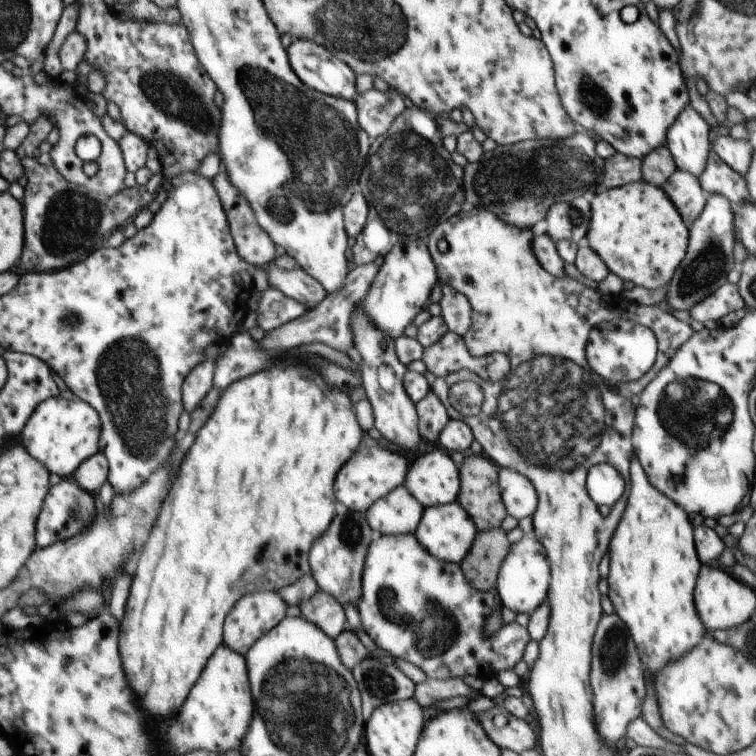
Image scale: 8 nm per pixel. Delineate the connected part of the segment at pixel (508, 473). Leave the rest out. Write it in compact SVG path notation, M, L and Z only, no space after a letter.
M499 469L499 487L507 514L519 521L535 513L538 495L526 476L516 469Z

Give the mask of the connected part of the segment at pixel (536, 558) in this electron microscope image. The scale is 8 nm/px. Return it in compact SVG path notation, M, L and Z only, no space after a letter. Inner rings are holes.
M522 537L518 542L511 544L497 576L496 590L501 606L506 606L516 613L531 615L547 600L550 577L550 565L544 545L536 538Z

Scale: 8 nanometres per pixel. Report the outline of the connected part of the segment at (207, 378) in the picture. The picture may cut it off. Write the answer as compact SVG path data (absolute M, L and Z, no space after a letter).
M206 359L203 363L195 366L190 374L183 380L182 400L183 408L191 412L202 402L202 399L213 387L215 360Z

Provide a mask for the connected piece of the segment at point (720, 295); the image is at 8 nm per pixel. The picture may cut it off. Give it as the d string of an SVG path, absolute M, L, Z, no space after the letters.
M727 282L721 286L713 295L703 299L695 307L689 310L692 320L708 322L708 320L720 321L722 316L730 314L734 310L746 309L746 303L740 294L736 283Z

